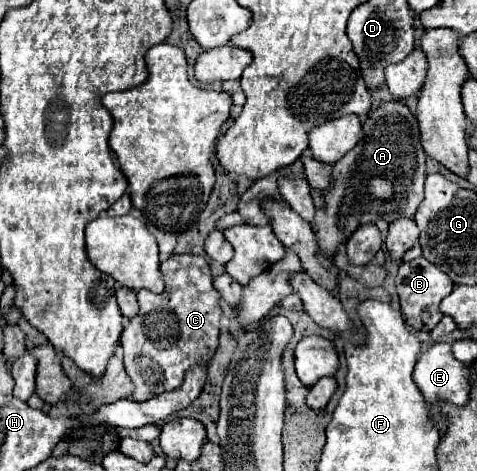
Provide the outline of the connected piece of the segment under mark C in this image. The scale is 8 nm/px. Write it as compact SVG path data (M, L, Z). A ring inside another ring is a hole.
M173 255L169 257L169 261L161 263L161 273L165 277L165 291L161 295L155 295L151 291L137 291L137 301L139 301L139 315L135 315L133 319L127 321L127 327L121 335L121 347L123 347L123 355L125 355L125 369L127 369L127 375L131 377L131 381L135 383L135 393L133 393L133 401L147 401L159 393L165 393L165 391L173 391L177 389L181 383L183 383L183 375L185 371L203 355L203 353L211 353L213 349L217 349L217 341L219 341L219 327L221 327L221 295L219 291L213 287L213 275L211 275L211 269L205 261L205 257L199 257L199 255Z

